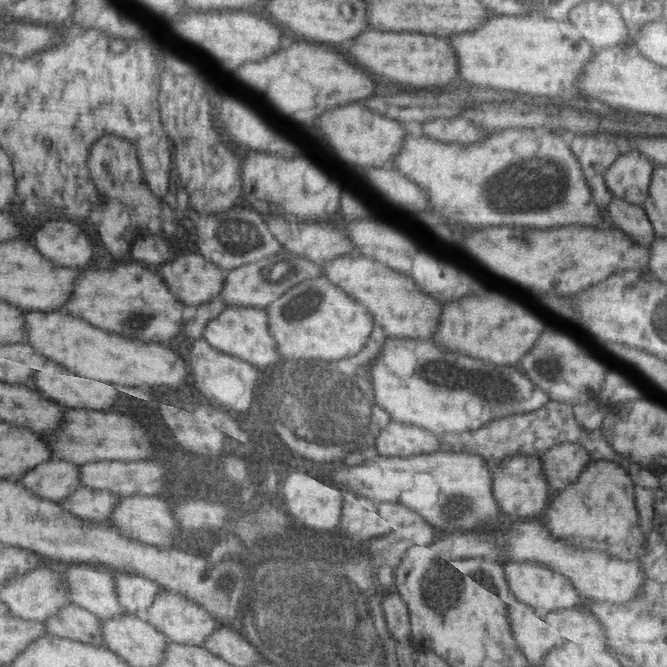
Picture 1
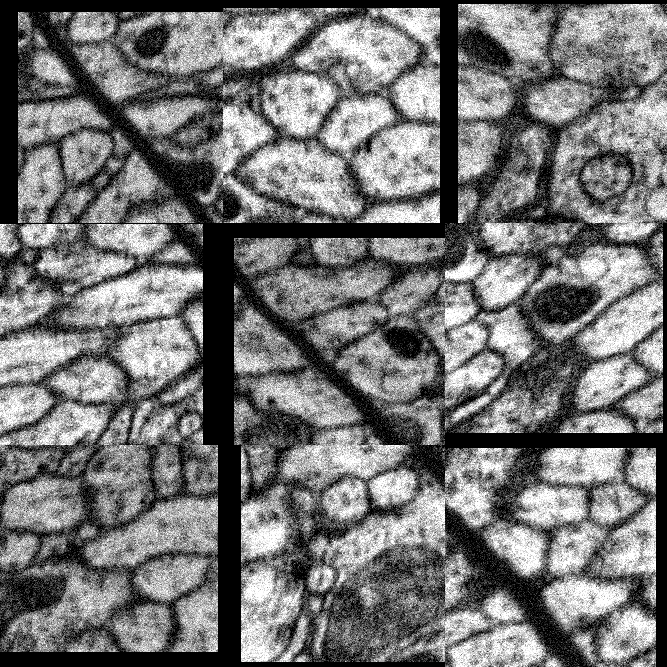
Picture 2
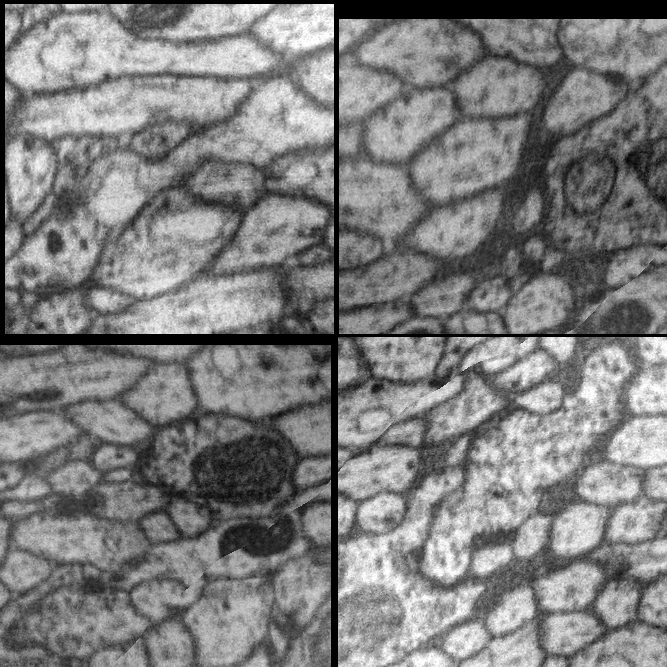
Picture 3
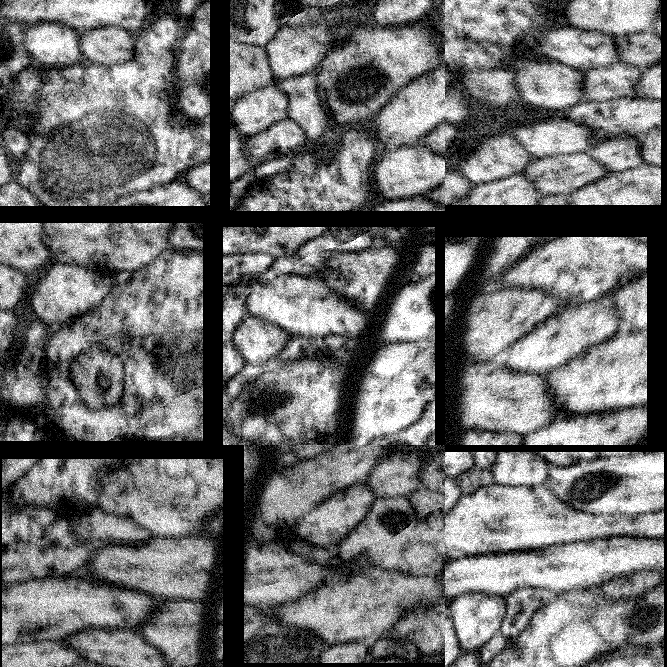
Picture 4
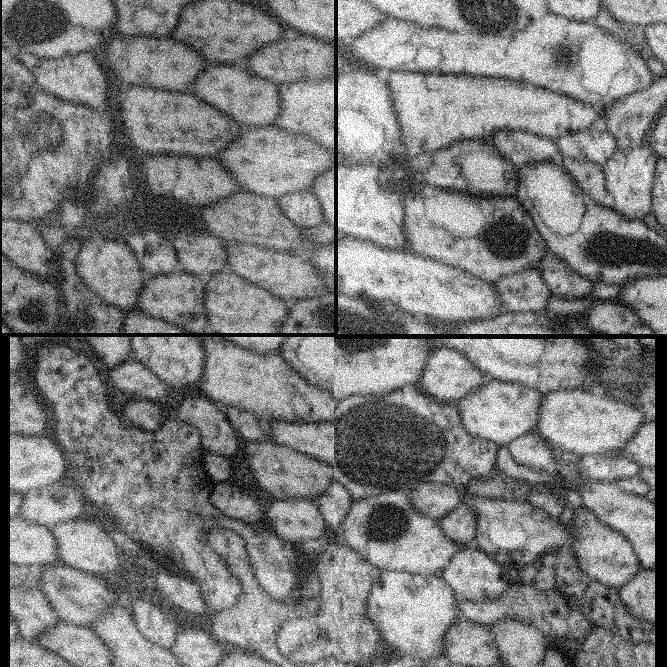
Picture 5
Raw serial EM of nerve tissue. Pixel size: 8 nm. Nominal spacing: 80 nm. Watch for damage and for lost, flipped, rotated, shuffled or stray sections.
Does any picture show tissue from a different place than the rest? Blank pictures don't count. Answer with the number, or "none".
none

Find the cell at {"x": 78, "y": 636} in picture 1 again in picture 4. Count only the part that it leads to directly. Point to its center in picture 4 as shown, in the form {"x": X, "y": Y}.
{"x": 618, "y": 154}

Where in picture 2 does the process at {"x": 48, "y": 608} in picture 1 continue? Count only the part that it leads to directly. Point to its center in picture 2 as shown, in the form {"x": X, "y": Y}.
{"x": 626, "y": 635}

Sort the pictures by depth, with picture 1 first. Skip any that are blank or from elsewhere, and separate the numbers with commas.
1, 2, 4, 3, 5

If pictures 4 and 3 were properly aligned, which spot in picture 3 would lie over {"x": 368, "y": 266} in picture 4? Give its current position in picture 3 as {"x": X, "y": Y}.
{"x": 112, "y": 494}

